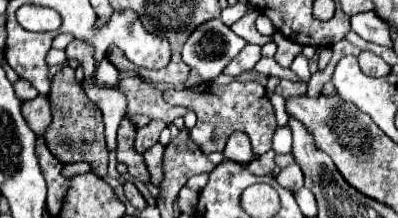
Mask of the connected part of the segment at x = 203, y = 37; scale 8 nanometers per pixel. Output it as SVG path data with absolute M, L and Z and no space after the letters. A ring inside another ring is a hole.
M209 20L185 42L183 60L195 68L205 82L211 82L245 46L247 40L233 34L221 20Z

